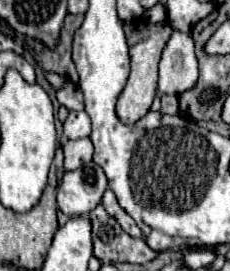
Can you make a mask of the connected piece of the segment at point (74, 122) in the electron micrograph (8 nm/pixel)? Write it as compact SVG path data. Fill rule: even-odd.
M71 110L65 124L63 124L63 130L65 130L65 136L75 140L75 138L85 138L91 134L91 120L87 116L87 112L75 112Z

